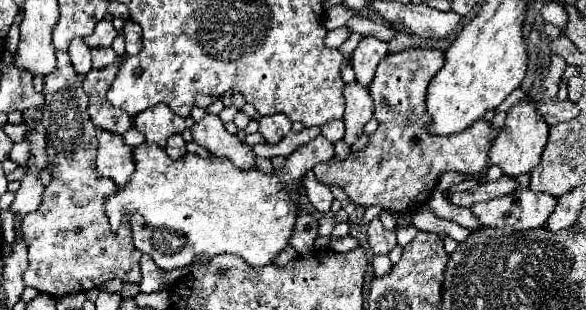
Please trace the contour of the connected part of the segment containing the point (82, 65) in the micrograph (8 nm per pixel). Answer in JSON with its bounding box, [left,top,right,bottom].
[68,38,92,74]

